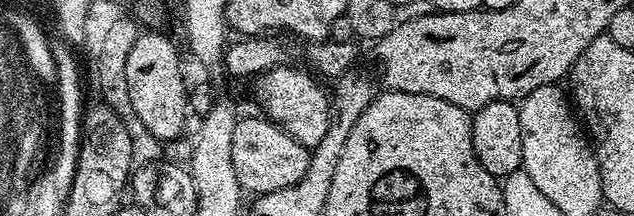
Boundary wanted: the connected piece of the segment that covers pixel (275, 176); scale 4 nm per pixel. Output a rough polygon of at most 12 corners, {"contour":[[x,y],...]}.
{"contour":[[263,115],[230,138],[245,193],[294,186],[309,149]]}

